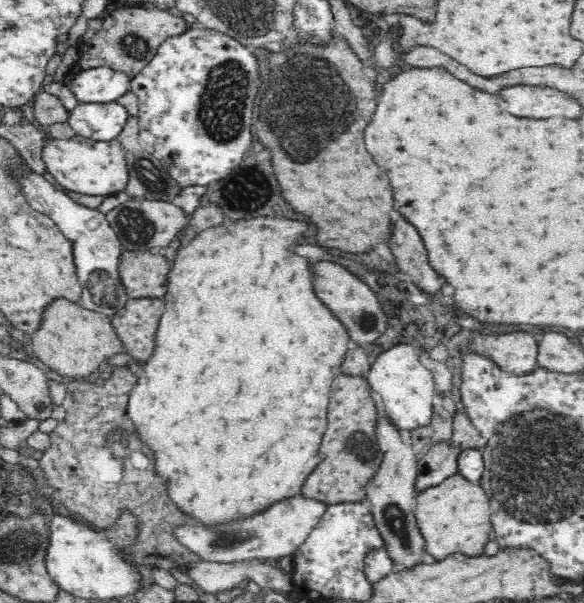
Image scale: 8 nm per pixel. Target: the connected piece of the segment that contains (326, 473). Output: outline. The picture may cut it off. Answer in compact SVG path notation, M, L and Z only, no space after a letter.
M324 452L324 460L312 470L312 474L304 480L302 484L302 494L306 498L316 498L328 505L339 503L355 503L365 502L366 493L365 488L368 481L376 474L381 462L383 461L384 452L380 452L374 460L370 462L360 462L352 452L336 452L336 454L330 454Z

